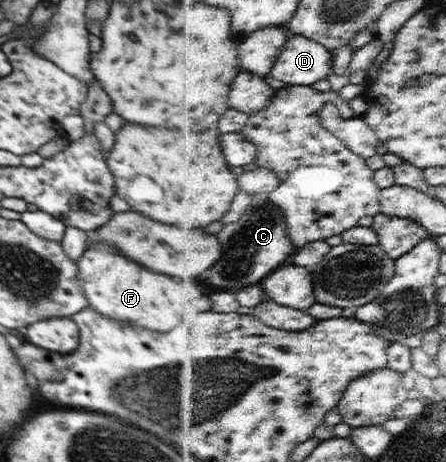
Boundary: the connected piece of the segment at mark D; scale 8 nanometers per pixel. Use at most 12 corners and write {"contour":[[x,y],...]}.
{"contour":[[289,38],[272,75],[312,86],[336,69],[335,51]]}

